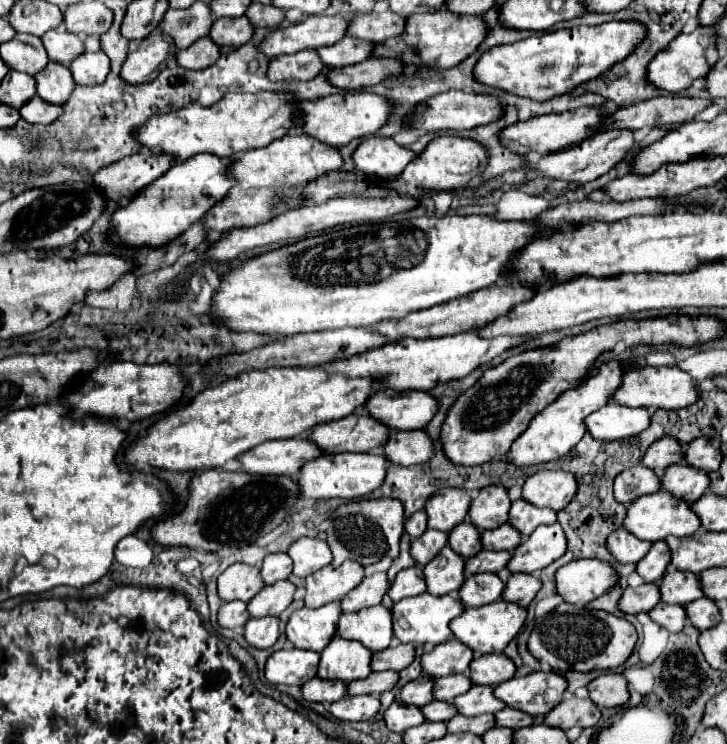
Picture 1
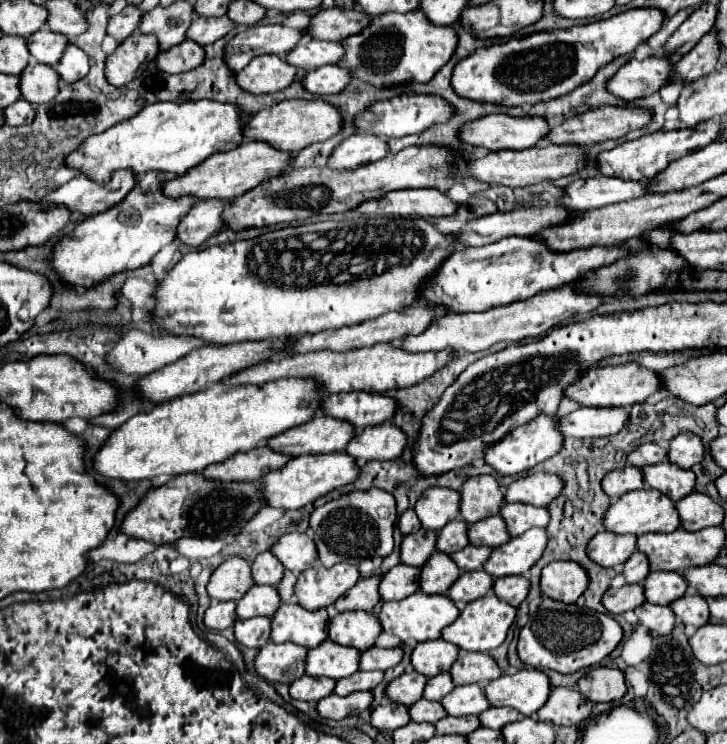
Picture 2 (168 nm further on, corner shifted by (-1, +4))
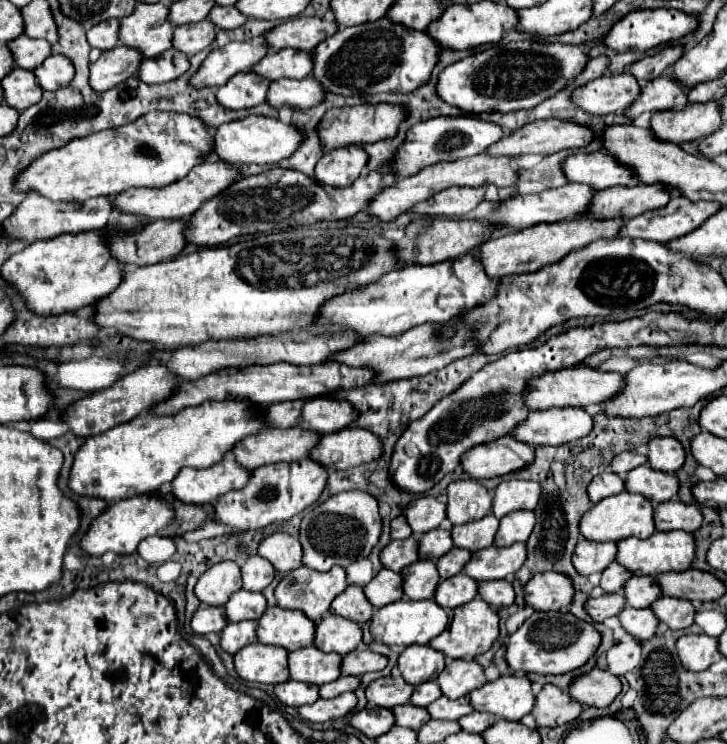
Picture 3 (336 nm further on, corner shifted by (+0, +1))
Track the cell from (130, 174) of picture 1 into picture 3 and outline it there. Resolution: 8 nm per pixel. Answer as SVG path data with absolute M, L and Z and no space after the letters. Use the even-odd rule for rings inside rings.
M30 193L4 221L4 229L12 239L24 239L24 241L38 241L38 239L50 239L58 237L62 233L80 233L80 231L94 231L104 229L110 221L110 215L114 209L110 209L110 201L114 197L94 197L90 201L78 203L78 201L48 201L48 197L42 197L40 193Z

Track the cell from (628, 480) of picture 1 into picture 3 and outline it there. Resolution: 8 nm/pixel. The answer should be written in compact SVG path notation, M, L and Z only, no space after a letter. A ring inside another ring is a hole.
M604 471L602 475L596 475L592 479L592 483L588 485L588 495L590 501L596 505L598 501L610 497L610 495L618 495L624 491L624 479L618 477L612 471Z

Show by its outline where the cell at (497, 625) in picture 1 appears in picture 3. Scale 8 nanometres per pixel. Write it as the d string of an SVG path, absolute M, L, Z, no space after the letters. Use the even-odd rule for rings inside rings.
M476 597L470 603L454 609L452 621L444 629L444 633L440 633L438 637L434 637L430 641L430 647L434 647L436 651L442 651L444 655L454 657L454 659L476 657L480 653L486 653L492 647L492 643L498 639L498 635L500 635L500 615L498 615L498 611L492 605L486 605L486 601L482 601L482 597Z

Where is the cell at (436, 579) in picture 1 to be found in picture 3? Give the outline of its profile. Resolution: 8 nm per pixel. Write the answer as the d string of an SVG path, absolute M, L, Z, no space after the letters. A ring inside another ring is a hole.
M420 559L412 565L408 565L402 571L404 577L404 595L408 599L432 599L434 589L438 587L438 569L434 561Z

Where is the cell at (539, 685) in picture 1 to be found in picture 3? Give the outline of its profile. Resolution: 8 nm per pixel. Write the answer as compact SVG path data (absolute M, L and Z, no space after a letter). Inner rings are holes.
M526 675L500 677L472 691L468 697L476 711L488 711L508 721L520 721L532 711L536 701L532 693L532 683Z

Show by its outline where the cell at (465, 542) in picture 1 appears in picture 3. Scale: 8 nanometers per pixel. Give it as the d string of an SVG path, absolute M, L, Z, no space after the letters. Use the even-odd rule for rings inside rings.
M432 529L430 533L420 537L420 559L432 559L446 555L454 547L454 541L450 541L450 529Z

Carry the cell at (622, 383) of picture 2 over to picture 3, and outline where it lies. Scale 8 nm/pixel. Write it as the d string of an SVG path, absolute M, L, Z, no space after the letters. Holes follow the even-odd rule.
M586 365L562 369L556 373L546 373L534 381L530 381L528 393L526 393L526 405L530 409L550 409L550 407L588 407L588 405L602 405L610 401L610 397L616 397L622 391L624 375L622 373L610 373L602 369L590 369Z

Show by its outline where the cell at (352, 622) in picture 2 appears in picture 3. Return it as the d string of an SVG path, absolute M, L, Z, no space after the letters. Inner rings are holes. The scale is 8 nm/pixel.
M330 615L316 623L314 645L326 653L334 651L340 655L348 655L360 643L362 643L362 629L354 621L344 621L338 615Z

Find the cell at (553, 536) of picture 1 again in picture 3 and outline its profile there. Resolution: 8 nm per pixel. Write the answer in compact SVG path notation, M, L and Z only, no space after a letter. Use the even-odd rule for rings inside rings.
M526 543L510 545L506 549L498 549L496 545L480 549L466 563L464 573L474 577L476 581L490 579L506 579L512 577L526 561Z

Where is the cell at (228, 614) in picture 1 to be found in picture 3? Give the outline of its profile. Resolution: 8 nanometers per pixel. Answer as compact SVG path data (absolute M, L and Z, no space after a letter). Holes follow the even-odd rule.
M202 607L194 613L190 625L192 625L192 631L198 633L198 635L206 635L206 633L220 633L224 627L226 627L226 613L224 613L224 607Z

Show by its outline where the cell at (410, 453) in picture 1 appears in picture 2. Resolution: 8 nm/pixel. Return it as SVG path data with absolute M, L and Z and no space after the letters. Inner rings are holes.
M383 422L377 426L367 426L363 432L357 432L343 452L355 458L357 462L387 460L399 458L399 452L403 452L405 444L407 438L403 430L399 430L391 422Z

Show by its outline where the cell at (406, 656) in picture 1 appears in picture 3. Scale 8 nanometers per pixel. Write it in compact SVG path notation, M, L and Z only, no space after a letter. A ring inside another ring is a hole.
M352 651L350 655L344 657L342 661L342 675L358 675L362 677L364 673L370 671L382 671L388 665L388 657L374 653L374 651Z

